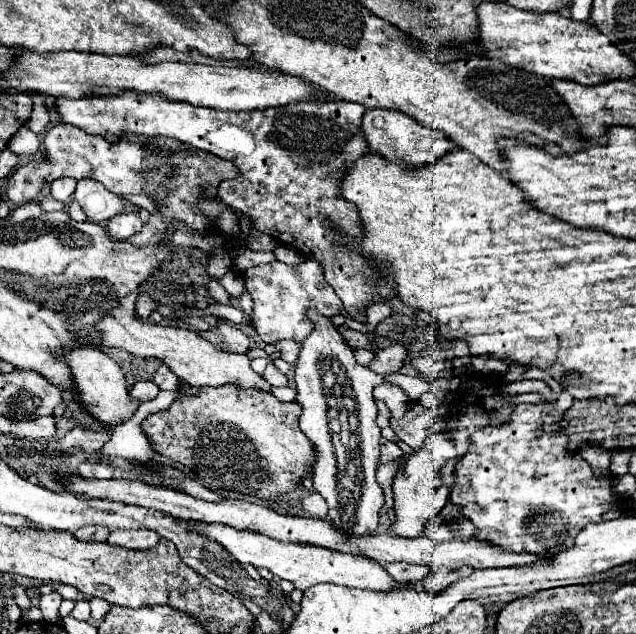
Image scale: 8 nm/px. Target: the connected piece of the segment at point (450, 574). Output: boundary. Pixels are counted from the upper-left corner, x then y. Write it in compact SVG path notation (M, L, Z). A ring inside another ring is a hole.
M438 568L436 572L430 572L430 574L426 576L424 588L426 588L428 592L436 594L438 590L444 590L444 588L448 588L450 584L454 584L454 582L458 582L458 580L462 580L462 578L466 578L466 576L470 576L470 572L472 572L470 568L460 568L460 570Z

